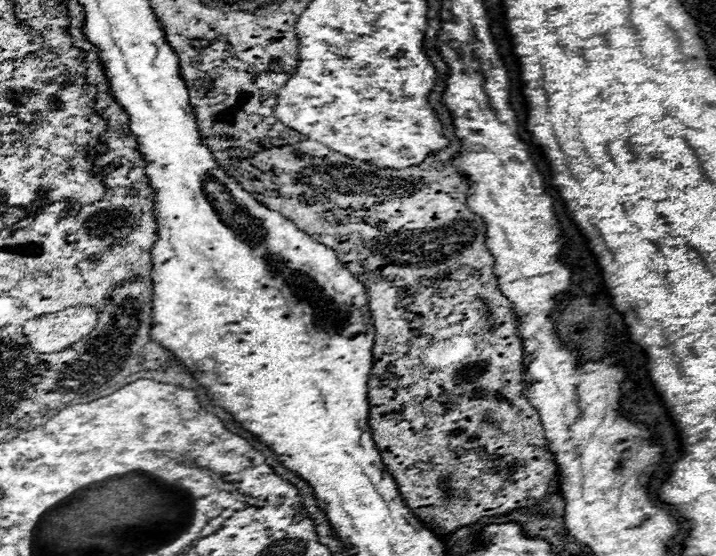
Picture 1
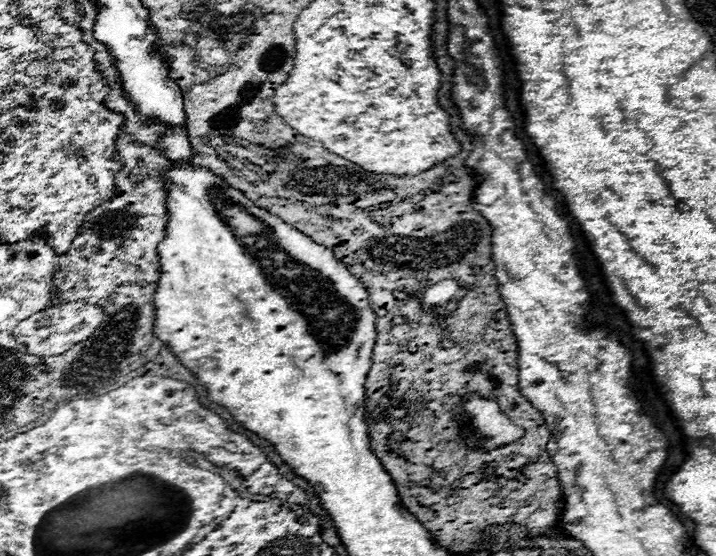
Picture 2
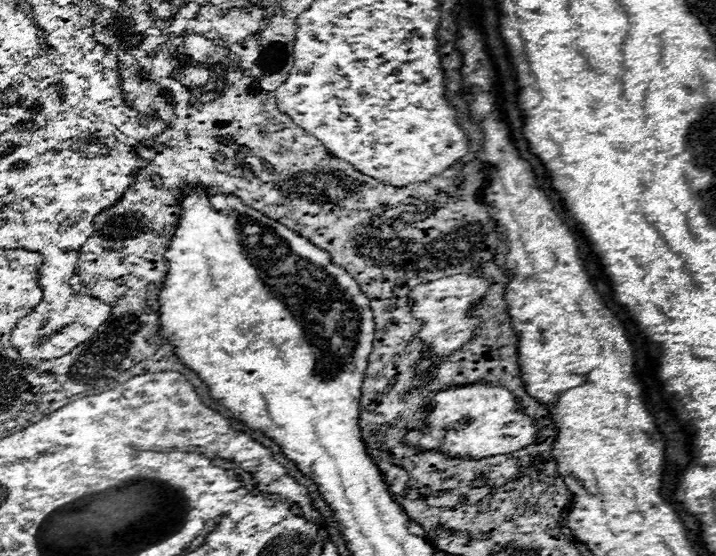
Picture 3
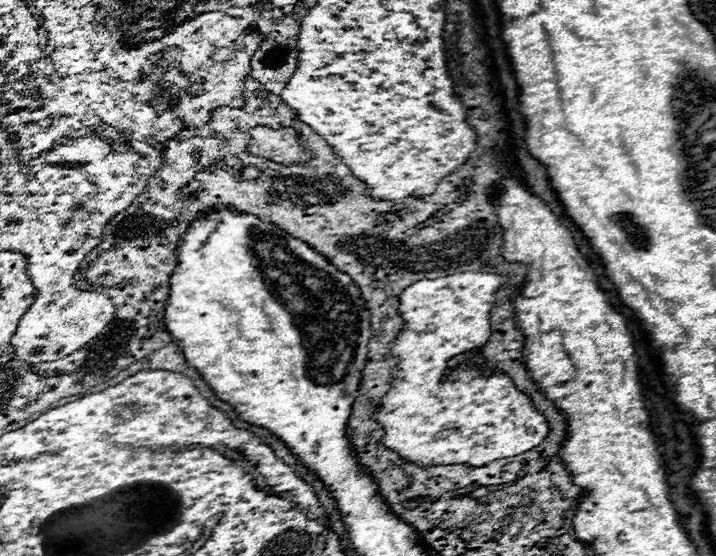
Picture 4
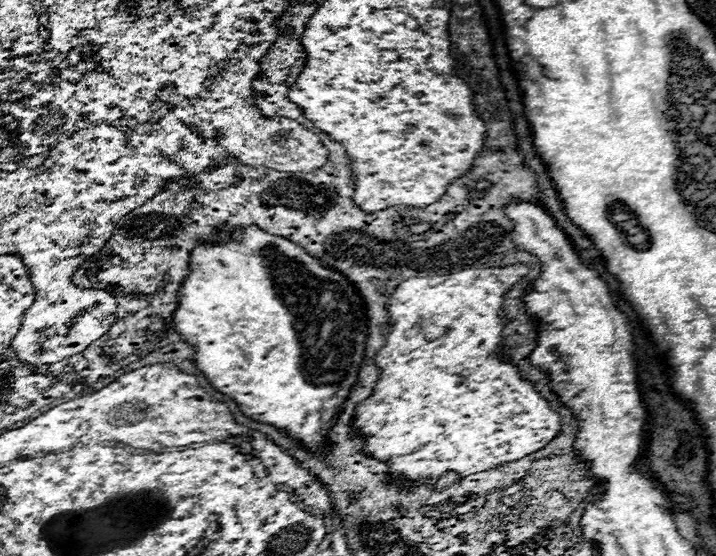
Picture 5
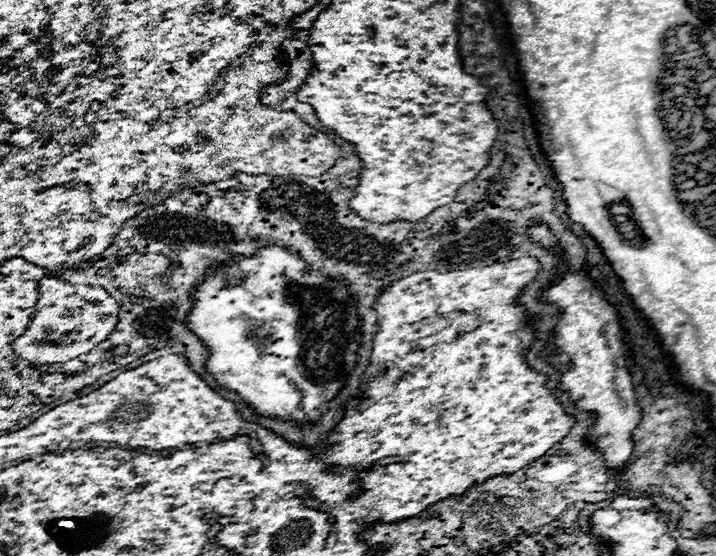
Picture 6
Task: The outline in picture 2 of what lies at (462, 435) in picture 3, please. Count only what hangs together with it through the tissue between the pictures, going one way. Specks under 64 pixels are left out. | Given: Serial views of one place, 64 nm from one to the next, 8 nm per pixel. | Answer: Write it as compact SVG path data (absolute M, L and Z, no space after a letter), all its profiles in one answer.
M480 396L468 398L466 414L472 416L472 426L478 428L476 434L490 438L490 442L486 444L488 450L494 446L518 440L524 434L522 428L516 428L508 422L508 418L498 410L496 402L482 400Z

